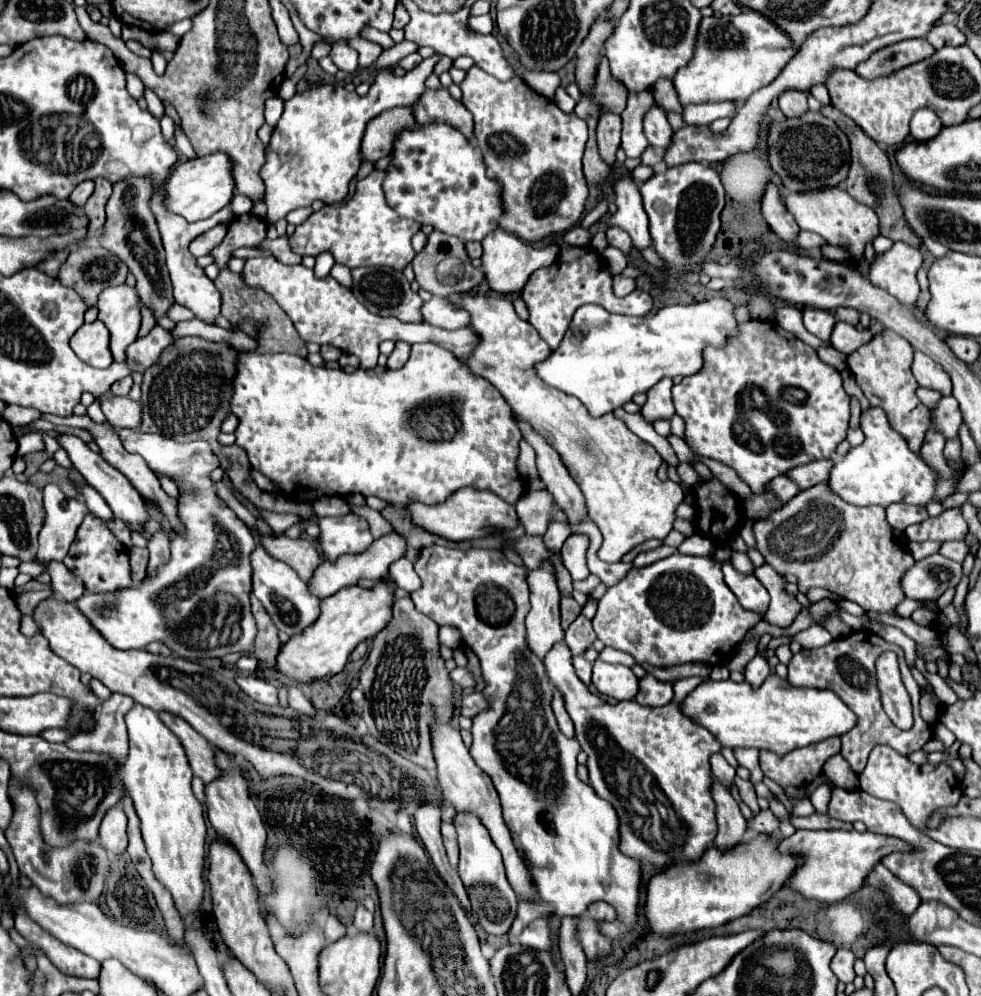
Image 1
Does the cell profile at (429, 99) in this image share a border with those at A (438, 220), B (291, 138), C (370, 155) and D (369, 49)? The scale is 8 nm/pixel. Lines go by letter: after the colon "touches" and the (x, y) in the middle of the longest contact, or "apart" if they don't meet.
A: touches (449, 124)
B: touches (417, 97)
C: touches (413, 115)
D: apart

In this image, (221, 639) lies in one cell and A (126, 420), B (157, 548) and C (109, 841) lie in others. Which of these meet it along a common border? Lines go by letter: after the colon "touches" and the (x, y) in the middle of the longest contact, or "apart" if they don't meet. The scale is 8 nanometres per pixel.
A: touches (128, 427)
B: touches (164, 564)
C: apart

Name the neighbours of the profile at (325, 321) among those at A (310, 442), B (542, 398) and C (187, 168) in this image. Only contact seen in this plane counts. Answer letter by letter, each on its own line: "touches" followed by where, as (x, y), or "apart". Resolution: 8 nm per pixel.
A: touches (440, 346)
B: touches (479, 341)
C: apart

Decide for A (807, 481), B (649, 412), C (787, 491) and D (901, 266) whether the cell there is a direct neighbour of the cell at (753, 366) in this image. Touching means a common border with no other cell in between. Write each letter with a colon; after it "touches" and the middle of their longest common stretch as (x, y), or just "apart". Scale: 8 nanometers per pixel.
A: touches (809, 462)
B: touches (672, 399)
C: touches (771, 480)
D: apart

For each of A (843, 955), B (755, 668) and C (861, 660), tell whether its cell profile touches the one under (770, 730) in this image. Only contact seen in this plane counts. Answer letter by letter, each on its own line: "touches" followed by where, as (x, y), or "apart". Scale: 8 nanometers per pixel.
A: apart
B: touches (758, 686)
C: touches (835, 694)

